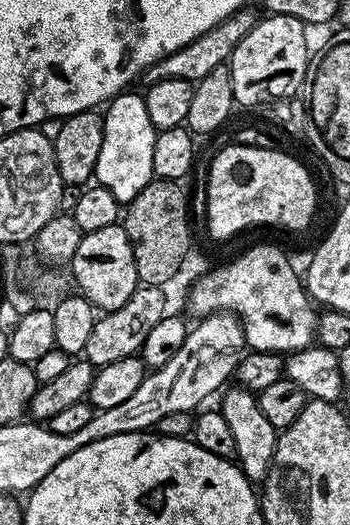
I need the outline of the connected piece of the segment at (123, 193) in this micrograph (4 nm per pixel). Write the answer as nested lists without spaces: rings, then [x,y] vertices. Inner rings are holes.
[[[127,90],[115,96],[113,100],[109,101],[107,108],[110,109],[104,112],[102,122],[104,138],[100,146],[100,158],[96,158],[93,179],[101,187],[112,190],[112,198],[116,198],[119,205],[125,206],[133,202],[136,194],[140,194],[140,190],[144,190],[144,186],[148,186],[151,180],[155,179],[154,167],[152,166],[152,150],[156,146],[159,129],[155,128],[152,118],[148,118],[145,95],[138,93],[137,96],[133,90]]]

